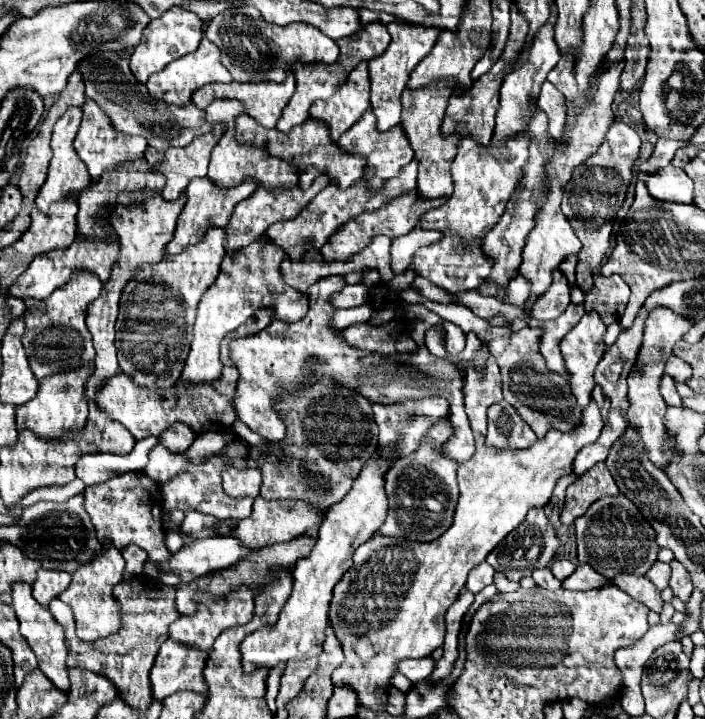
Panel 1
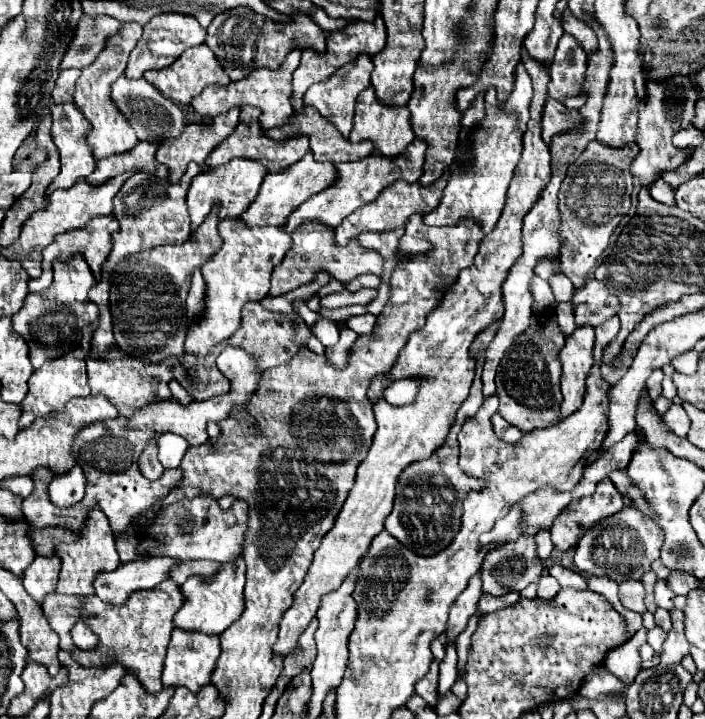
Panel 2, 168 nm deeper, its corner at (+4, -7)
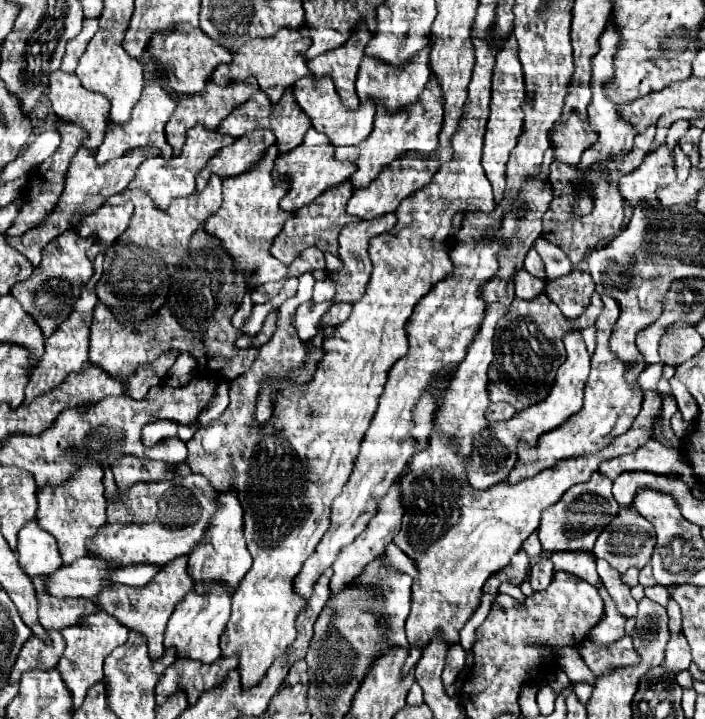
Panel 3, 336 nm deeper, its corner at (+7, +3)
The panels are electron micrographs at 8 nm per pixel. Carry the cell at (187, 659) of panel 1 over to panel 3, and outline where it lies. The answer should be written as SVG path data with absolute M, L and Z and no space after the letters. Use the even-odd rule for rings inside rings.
M208 586L208 590L204 590L204 594L190 590L178 602L176 610L172 612L172 616L168 620L164 646L176 648L178 656L186 656L186 658L192 658L192 660L198 660L204 664L210 664L216 658L220 658L218 638L224 632L224 626L228 622L230 598L232 598L232 590L228 590L226 586Z

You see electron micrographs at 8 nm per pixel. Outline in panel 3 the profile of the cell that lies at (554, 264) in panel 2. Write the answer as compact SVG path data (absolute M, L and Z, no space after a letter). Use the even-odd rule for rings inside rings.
M532 248L526 256L526 262L524 262L524 270L528 270L532 276L540 278L540 280L546 280L546 270L544 270L544 262L542 258L538 256L538 252Z

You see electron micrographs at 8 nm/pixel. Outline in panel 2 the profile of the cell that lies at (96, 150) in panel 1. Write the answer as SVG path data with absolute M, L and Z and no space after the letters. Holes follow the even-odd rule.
M135 22L123 24L121 34L107 40L105 50L99 54L99 58L91 66L83 68L83 74L77 80L75 106L79 108L79 112L83 112L83 116L91 124L91 132L87 134L85 140L87 140L87 146L91 148L95 160L115 156L115 154L121 154L121 152L129 152L139 142L133 128L129 126L129 122L119 114L117 106L113 104L109 92L111 92L111 82L115 82L119 76L123 76L127 60L129 60L129 52L135 48L141 32L143 32L143 28Z

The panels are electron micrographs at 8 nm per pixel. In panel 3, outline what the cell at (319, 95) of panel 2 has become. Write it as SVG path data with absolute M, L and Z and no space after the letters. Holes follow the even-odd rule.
M356 26L356 34L352 34L352 38L348 38L348 42L340 46L340 50L332 50L332 54L322 54L308 62L308 68L316 78L324 74L332 76L342 102L350 110L356 110L356 104L360 104L354 90L354 82L360 60L364 56L364 46L368 44L370 38L372 34L368 32L366 26Z

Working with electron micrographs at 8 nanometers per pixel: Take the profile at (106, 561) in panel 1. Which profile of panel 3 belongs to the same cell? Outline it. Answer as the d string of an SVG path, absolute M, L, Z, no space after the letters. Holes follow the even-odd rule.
M80 462L80 470L72 474L72 482L64 486L38 488L38 524L58 540L64 564L88 554L86 540L94 538L98 528L106 522L106 498L102 484L102 466L96 462Z

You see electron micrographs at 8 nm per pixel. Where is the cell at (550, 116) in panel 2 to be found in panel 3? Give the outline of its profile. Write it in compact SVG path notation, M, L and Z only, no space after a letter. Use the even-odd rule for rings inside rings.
M574 112L566 124L558 122L554 126L554 130L550 132L550 140L554 146L556 160L574 168L580 162L582 152L596 144L596 134L590 122L588 120L582 122Z

